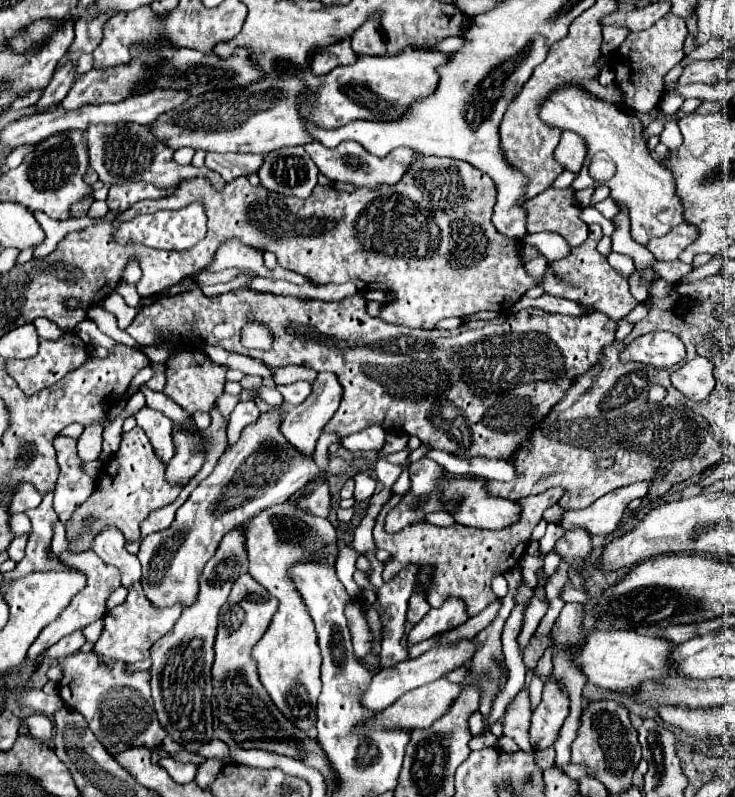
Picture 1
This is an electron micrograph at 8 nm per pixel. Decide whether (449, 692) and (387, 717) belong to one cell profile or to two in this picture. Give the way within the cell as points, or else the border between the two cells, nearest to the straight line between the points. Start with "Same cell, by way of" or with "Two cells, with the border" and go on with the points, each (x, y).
Same cell, by way of (418, 718)

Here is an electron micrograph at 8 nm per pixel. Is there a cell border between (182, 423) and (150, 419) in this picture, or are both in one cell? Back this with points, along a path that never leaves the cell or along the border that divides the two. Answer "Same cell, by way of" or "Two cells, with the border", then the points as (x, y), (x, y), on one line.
Two cells, with the border (146, 404), (150, 405), (153, 409), (156, 409), (158, 412), (164, 413), (171, 420), (172, 440), (174, 441), (175, 454), (168, 464)

